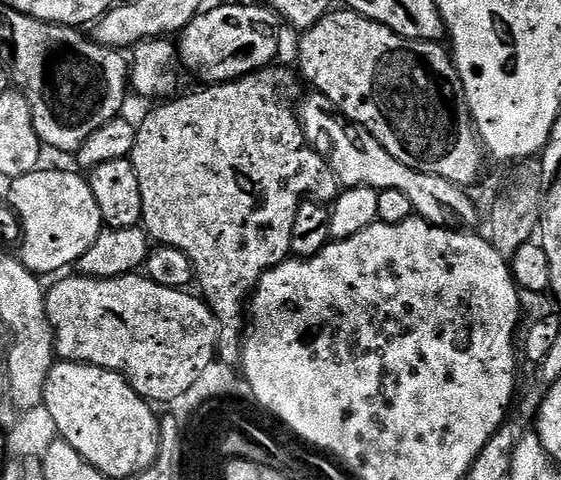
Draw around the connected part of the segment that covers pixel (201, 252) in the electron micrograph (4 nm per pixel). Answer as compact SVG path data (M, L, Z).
M277 68L259 69L256 73L248 73L246 77L240 77L238 81L213 83L208 87L201 87L198 93L189 93L186 97L174 96L172 99L158 104L161 106L151 110L146 115L145 122L140 122L137 125L137 138L131 154L135 175L139 175L139 195L143 195L143 211L141 212L143 228L156 244L175 247L179 251L183 251L183 255L187 255L187 259L191 259L195 270L196 284L198 286L201 284L202 291L200 290L200 292L204 294L203 300L217 321L219 337L222 342L240 342L242 340L243 330L247 325L247 298L256 290L257 284L261 282L261 277L267 270L274 269L290 256L291 223L295 219L302 200L310 197L321 203L329 203L336 198L339 192L337 176L329 168L328 160L317 150L306 147L305 132L301 130L298 114L295 112L294 106L292 109L285 102L284 95L281 94L284 89L292 87L293 77L287 70Z

